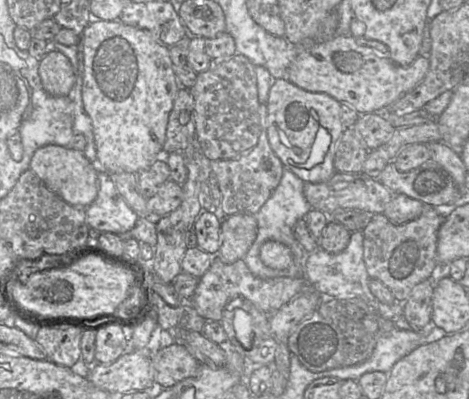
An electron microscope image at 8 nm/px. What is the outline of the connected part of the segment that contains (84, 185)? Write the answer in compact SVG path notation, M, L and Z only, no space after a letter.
M57 145L43 146L34 153L30 169L53 193L74 207L86 209L98 195L97 165L90 162L83 152L73 148Z

